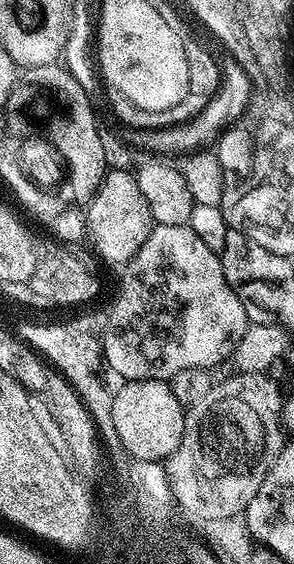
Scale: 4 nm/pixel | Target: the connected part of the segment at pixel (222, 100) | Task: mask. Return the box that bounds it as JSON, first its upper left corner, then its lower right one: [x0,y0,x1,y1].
[125,59,251,158]

